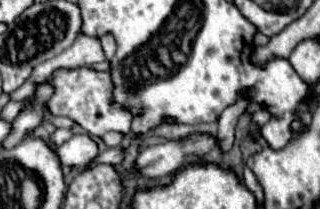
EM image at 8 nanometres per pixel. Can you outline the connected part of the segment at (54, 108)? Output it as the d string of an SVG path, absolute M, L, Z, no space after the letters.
M75 68L75 70L55 70L51 76L55 86L55 94L49 100L49 112L53 116L67 116L81 124L91 136L105 136L107 132L127 134L131 128L131 112L123 112L123 108L115 108L111 102L111 76L109 72L97 72L91 68Z

